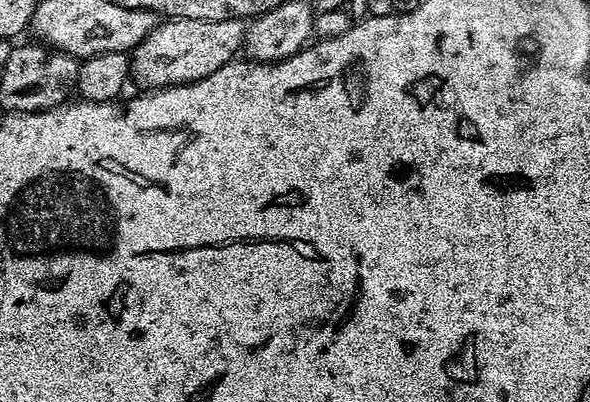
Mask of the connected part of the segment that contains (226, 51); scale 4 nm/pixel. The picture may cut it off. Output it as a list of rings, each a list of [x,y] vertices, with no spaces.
[[[197,18],[163,19],[150,31],[148,38],[144,38],[132,50],[130,71],[133,79],[138,79],[143,89],[153,90],[208,78],[208,74],[235,59],[236,53],[243,47],[246,29],[247,25],[240,20],[200,22]]]

